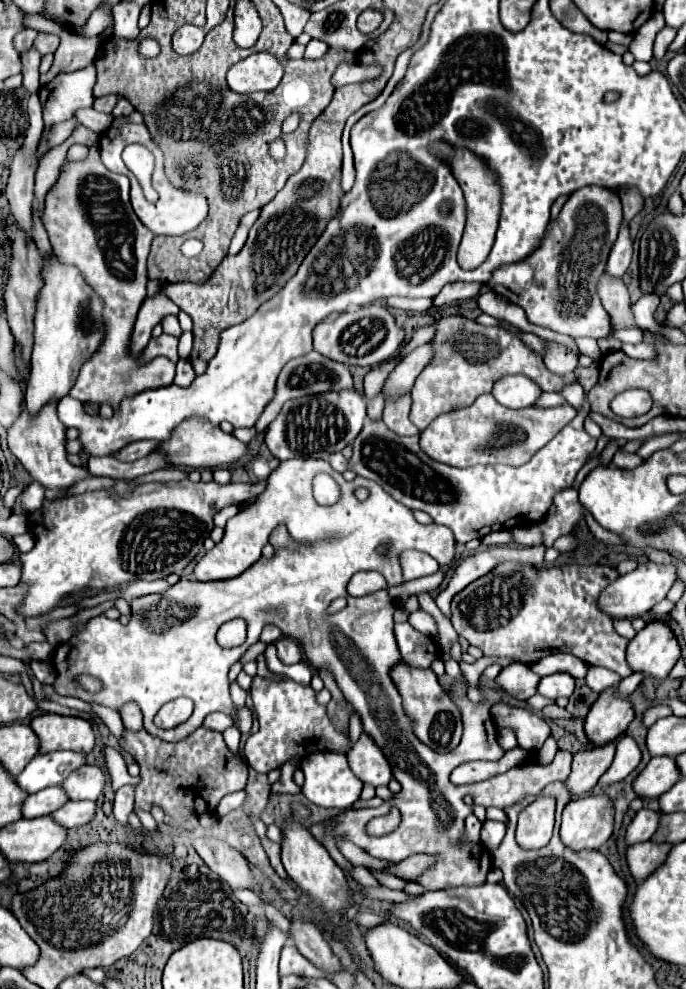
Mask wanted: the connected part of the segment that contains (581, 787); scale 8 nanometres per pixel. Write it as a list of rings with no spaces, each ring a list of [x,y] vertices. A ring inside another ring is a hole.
[[[616,741],[606,743],[604,747],[588,747],[574,753],[572,773],[566,781],[570,793],[574,797],[588,793],[598,783],[598,779],[606,773],[606,769],[612,765],[614,753],[616,753]]]

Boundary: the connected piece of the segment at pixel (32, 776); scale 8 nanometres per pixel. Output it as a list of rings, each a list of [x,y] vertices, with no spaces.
[[[52,751],[52,753],[36,755],[24,767],[22,775],[16,777],[16,783],[26,793],[36,793],[44,787],[60,785],[68,777],[68,773],[72,773],[84,763],[86,763],[86,757],[74,751]]]

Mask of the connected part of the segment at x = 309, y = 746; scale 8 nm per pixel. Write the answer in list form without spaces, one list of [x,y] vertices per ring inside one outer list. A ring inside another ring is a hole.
[[[256,675],[252,679],[252,703],[254,713],[260,721],[258,733],[250,735],[244,745],[246,761],[258,773],[268,773],[278,769],[282,763],[294,757],[306,757],[312,749],[346,753],[350,739],[334,729],[326,715],[326,707],[316,703],[316,693],[310,685],[298,685],[296,681],[284,677],[282,681],[268,681]]]

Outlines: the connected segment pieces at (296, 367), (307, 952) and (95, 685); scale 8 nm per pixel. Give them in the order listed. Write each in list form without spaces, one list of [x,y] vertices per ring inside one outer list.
[[[310,351],[308,355],[304,357],[296,357],[292,361],[288,361],[280,375],[278,375],[278,383],[276,383],[276,395],[272,397],[272,403],[268,403],[268,407],[264,407],[260,419],[256,421],[256,429],[262,433],[266,431],[268,423],[280,413],[280,407],[284,405],[284,401],[290,401],[290,399],[296,399],[296,397],[304,397],[304,395],[312,395],[312,393],[322,393],[322,391],[338,391],[338,389],[344,389],[344,387],[352,387],[352,375],[348,371],[346,365],[338,363],[338,361],[332,361],[328,357],[322,357],[320,353],[316,351]]]
[[[292,919],[290,921],[290,937],[296,945],[296,949],[308,959],[312,961],[316,967],[322,967],[330,973],[338,973],[342,971],[340,961],[332,955],[328,943],[324,941],[322,933],[316,929],[314,923],[306,923],[300,919]]]
[[[78,675],[78,677],[76,677],[76,683],[78,683],[82,689],[86,689],[88,693],[96,693],[96,691],[102,689],[102,683],[90,677],[90,675]]]

